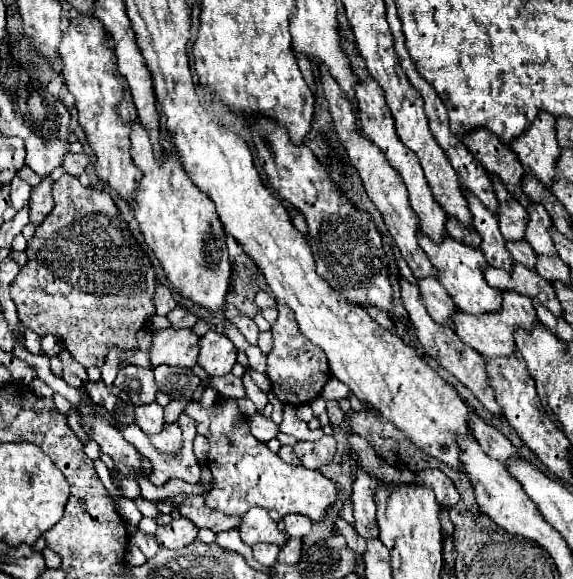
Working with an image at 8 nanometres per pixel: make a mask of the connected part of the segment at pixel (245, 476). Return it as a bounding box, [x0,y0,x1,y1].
[184,399,338,521]

